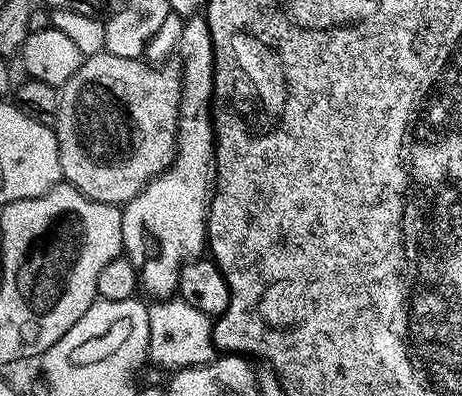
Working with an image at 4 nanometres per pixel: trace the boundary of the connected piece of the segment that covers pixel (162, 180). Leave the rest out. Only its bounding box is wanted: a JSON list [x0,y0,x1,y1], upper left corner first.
[122,120,214,297]

